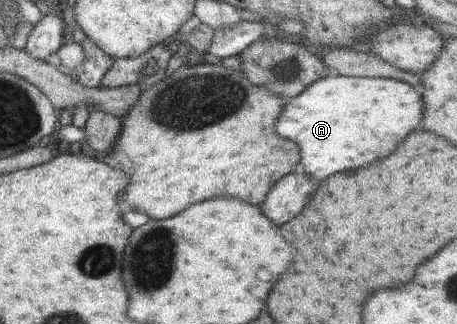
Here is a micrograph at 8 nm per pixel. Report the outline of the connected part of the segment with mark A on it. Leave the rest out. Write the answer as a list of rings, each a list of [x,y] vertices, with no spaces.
[[[329,74],[309,82],[282,107],[275,120],[275,134],[296,143],[303,173],[317,179],[385,157],[422,118],[421,88],[386,77]]]

